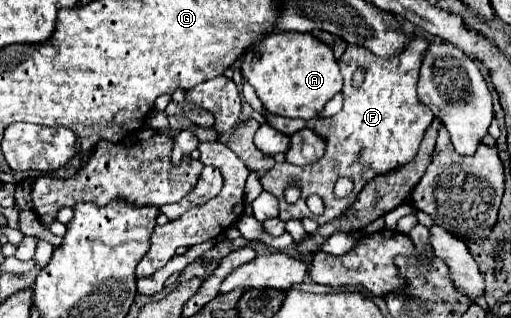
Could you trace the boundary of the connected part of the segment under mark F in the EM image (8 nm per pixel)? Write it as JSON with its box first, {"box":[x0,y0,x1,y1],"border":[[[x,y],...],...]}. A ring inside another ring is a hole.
{"box":[263,34,433,224],"border":[[[423,34],[409,36],[409,44],[403,48],[403,52],[391,58],[373,56],[373,52],[369,52],[359,44],[347,46],[343,56],[339,58],[339,66],[345,78],[343,110],[331,118],[317,118],[313,128],[327,140],[325,156],[315,164],[307,164],[307,166],[295,166],[289,162],[275,164],[263,176],[263,188],[273,196],[277,196],[277,200],[281,202],[279,218],[283,222],[313,218],[319,224],[325,224],[337,216],[339,218],[347,216],[349,208],[357,200],[357,194],[371,178],[385,174],[389,170],[395,170],[397,166],[403,166],[409,160],[413,160],[423,140],[423,134],[433,120],[433,112],[417,96],[417,76],[427,48],[429,48],[429,40]],[[361,68],[365,72],[365,80],[361,86],[353,88],[351,86],[353,74]],[[339,176],[347,176],[355,182],[355,190],[351,192],[349,198],[343,198],[343,200],[333,196],[333,186]],[[295,180],[301,184],[301,198],[295,204],[287,204],[287,200],[283,198],[283,190],[289,182],[295,182]],[[311,194],[319,194],[323,198],[325,202],[323,216],[313,216],[307,210],[305,200]]]}

